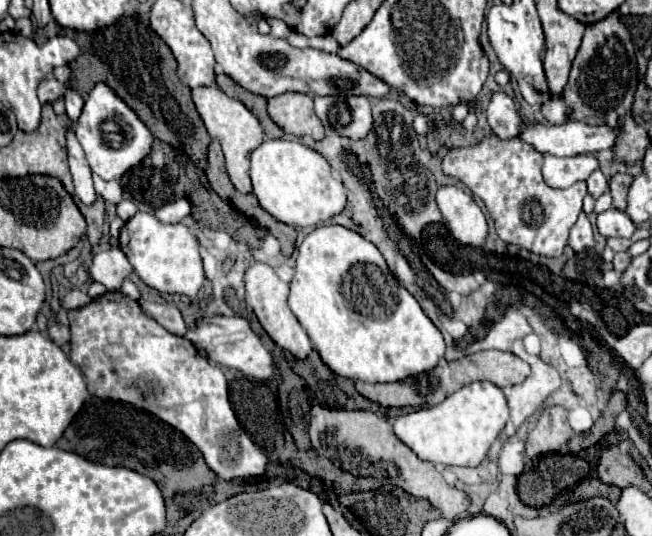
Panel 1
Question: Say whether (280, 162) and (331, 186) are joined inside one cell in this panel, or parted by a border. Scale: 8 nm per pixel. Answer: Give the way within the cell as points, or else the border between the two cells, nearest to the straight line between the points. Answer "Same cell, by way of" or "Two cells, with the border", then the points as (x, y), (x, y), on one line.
Same cell, by way of (297, 175), (328, 180)

